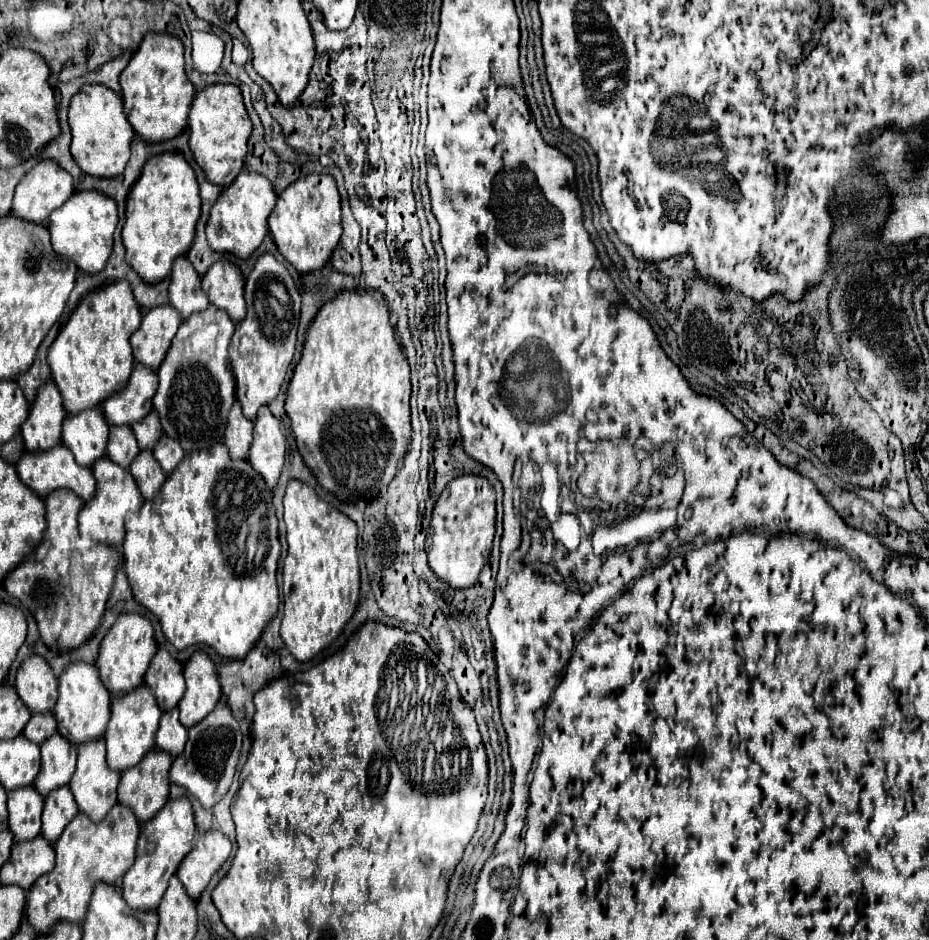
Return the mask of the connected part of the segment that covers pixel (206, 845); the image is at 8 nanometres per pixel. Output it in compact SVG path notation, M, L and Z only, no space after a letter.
M209 830L199 834L195 848L185 856L177 870L177 878L183 880L183 886L193 900L199 900L213 874L227 862L229 856L231 842L223 832Z

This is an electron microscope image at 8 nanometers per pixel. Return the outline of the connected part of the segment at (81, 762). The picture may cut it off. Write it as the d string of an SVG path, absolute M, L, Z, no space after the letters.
M91 740L85 742L81 746L77 746L79 752L79 760L77 760L77 770L69 782L69 788L79 804L79 810L87 816L91 816L91 820L99 822L103 820L103 816L107 816L107 812L117 804L117 784L119 784L119 772L113 772L111 768L107 768L105 762L105 740Z

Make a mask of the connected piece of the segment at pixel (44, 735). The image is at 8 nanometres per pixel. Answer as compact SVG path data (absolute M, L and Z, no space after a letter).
M41 712L31 716L31 720L27 722L27 728L23 730L23 736L33 740L35 744L43 744L43 740L51 738L55 732L57 732L57 720L53 712Z

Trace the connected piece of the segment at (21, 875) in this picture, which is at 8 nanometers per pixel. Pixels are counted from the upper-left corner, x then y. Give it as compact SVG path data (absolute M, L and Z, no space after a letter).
M37 836L27 842L15 842L7 864L1 868L1 884L15 884L29 890L33 882L51 872L55 866L55 850L49 840Z

